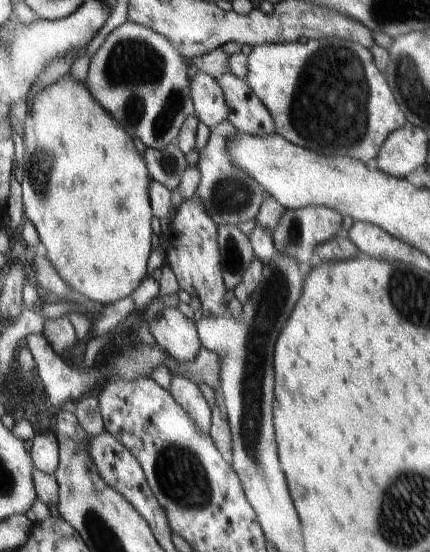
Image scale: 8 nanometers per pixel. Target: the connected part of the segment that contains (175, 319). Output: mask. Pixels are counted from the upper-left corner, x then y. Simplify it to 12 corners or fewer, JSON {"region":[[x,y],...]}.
{"region":[[167,307],[148,323],[157,345],[191,363],[202,345],[196,323]]}

